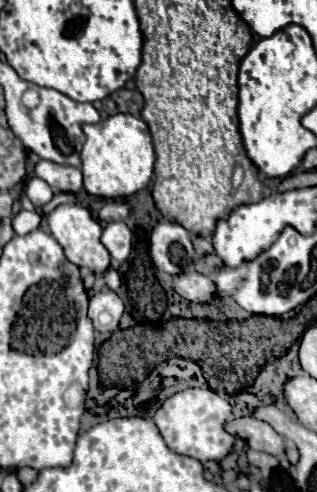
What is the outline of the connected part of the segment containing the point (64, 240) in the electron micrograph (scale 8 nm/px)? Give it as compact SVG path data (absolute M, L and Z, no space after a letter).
M62 204L52 214L48 214L46 220L48 220L48 228L50 228L52 236L62 246L64 256L78 268L88 268L96 276L96 280L100 280L104 276L104 272L110 268L110 256L108 256L108 250L100 244L102 228L100 228L98 220L90 214L90 210L86 210L78 204Z

